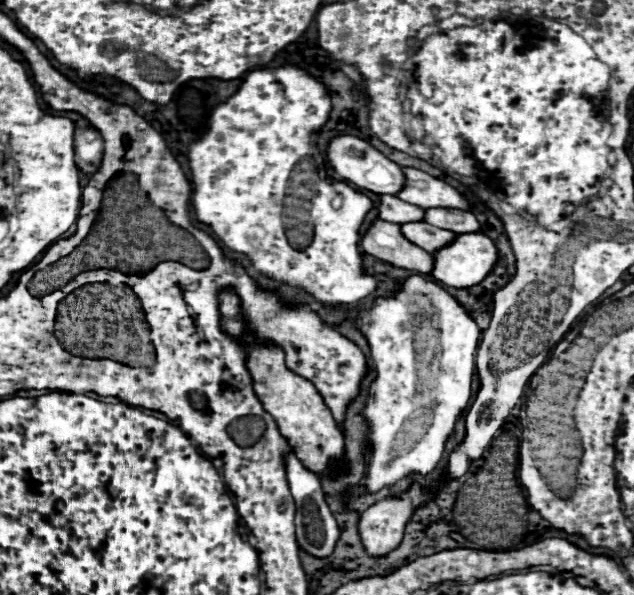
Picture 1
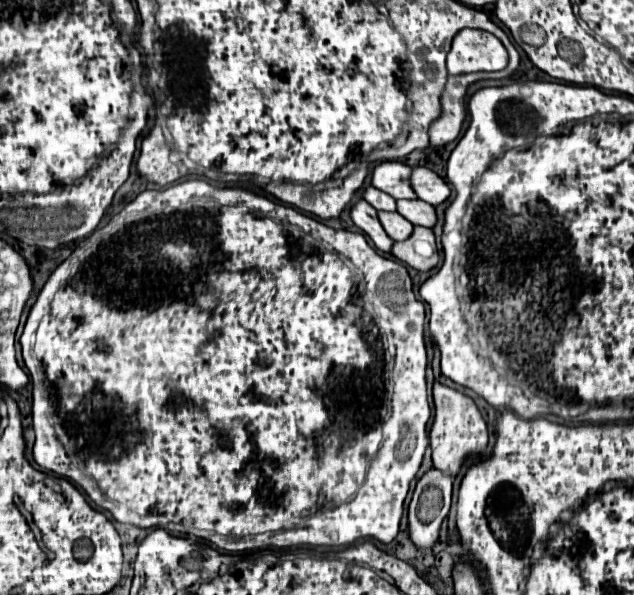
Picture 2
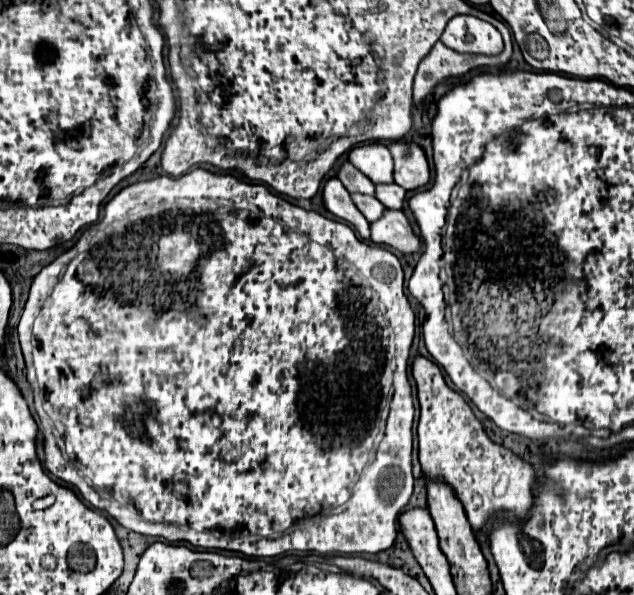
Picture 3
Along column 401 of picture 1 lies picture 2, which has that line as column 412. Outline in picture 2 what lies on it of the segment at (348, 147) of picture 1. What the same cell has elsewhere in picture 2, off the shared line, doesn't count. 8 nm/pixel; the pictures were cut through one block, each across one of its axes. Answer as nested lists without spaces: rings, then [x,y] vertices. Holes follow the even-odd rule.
[[[414,166],[410,174],[410,186],[416,192],[416,196],[432,206],[438,206],[448,200],[450,196],[450,186],[430,168],[424,166]]]

